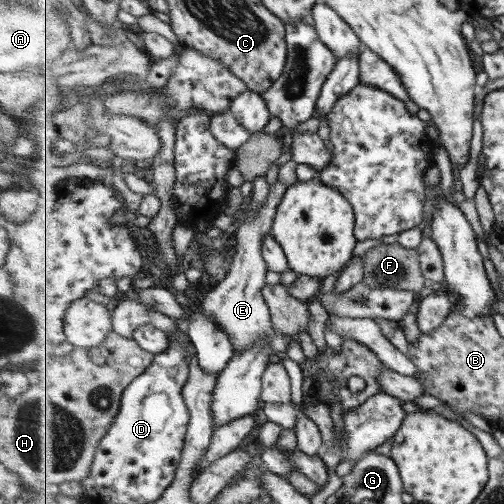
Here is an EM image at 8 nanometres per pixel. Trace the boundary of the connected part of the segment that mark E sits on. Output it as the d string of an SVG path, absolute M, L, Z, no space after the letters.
M277 179L275 185L271 187L269 195L267 195L267 201L256 212L252 212L250 216L240 216L237 219L239 228L236 232L236 254L231 263L231 271L228 272L228 276L222 282L216 283L215 288L208 292L201 304L201 308L207 315L211 315L225 331L229 331L229 337L231 337L236 351L235 354L240 354L246 348L250 348L253 343L257 343L255 340L259 337L269 341L267 345L272 348L272 355L284 353L291 344L291 338L287 335L275 334L271 314L269 314L269 306L267 306L263 295L269 269L262 256L262 247L266 237L272 234L278 206L287 189L287 183Z

